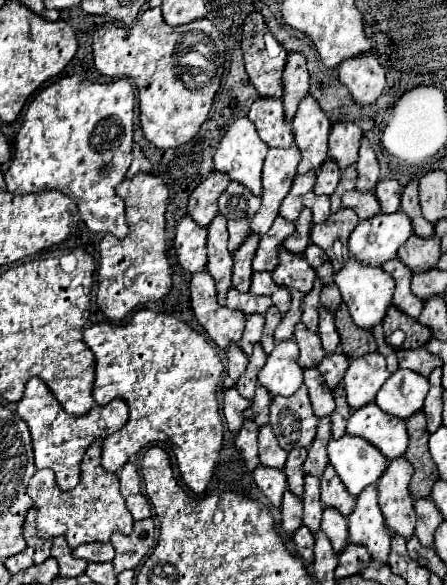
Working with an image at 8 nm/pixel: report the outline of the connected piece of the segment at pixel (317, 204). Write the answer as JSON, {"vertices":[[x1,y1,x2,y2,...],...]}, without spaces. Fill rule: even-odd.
{"vertices":[[309,191,303,195,303,205,313,211,313,223,321,223,329,217,329,197,327,195,315,195]]}

